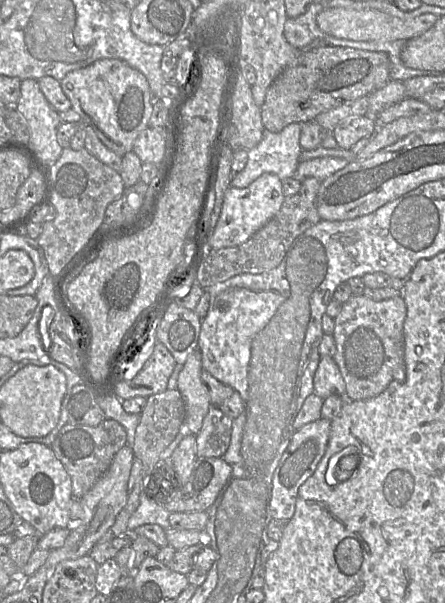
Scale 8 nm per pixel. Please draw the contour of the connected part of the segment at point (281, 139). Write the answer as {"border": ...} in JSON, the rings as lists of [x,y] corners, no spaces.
{"border":[[[290,123],[280,132],[263,130],[260,142],[248,150],[246,166],[230,183],[230,187],[246,188],[263,173],[276,174],[279,179],[292,178],[300,162],[300,123]]]}

